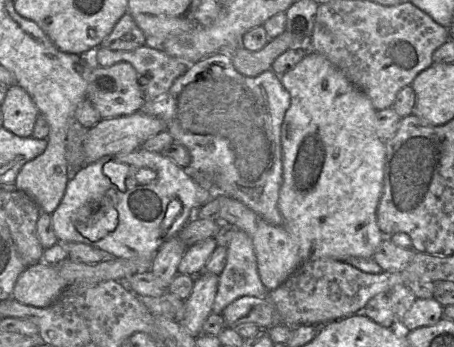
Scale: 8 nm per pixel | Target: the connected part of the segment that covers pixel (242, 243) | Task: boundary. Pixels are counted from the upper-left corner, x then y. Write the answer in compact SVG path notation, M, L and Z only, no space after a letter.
M234 229L227 246L226 265L219 275L218 289L212 313L221 314L240 297L266 297L269 291L263 285L251 238L242 230Z

